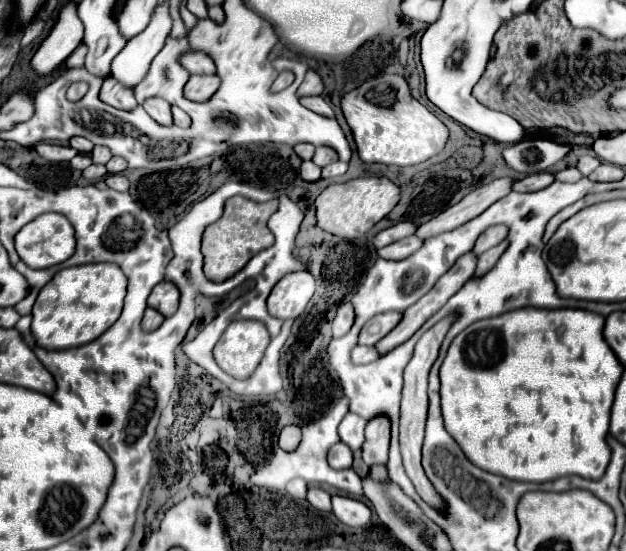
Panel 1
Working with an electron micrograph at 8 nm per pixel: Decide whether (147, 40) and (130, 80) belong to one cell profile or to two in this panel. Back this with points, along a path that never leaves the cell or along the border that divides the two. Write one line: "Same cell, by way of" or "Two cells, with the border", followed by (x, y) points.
Same cell, by way of (133, 60)

